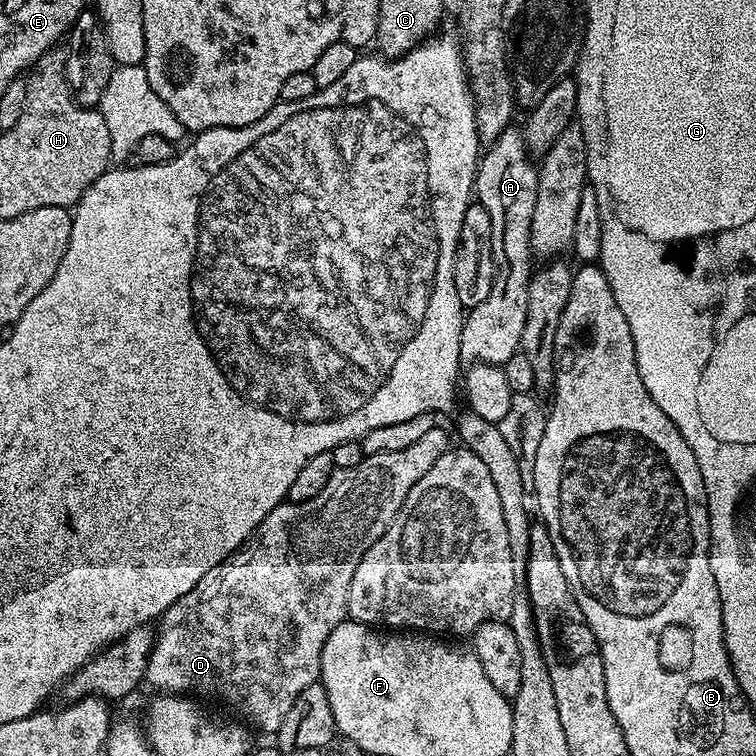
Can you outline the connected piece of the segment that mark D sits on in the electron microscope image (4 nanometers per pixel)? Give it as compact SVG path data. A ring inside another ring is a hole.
M437 426L431 428L422 438L418 438L418 442L413 442L410 446L406 446L406 450L393 450L391 454L374 454L373 456L365 456L362 462L358 462L358 466L350 466L349 468L338 468L333 471L330 482L326 482L326 486L322 486L322 494L318 494L314 498L310 498L301 504L285 502L280 504L274 510L270 510L270 514L266 514L266 518L259 524L256 531L248 537L240 549L232 556L228 557L223 564L219 564L210 574L206 574L206 578L202 578L202 582L198 582L198 586L194 586L194 590L190 590L190 594L186 594L182 598L178 598L178 602L174 602L174 606L167 608L158 621L158 631L155 633L152 642L152 653L148 655L148 671L146 673L147 683L153 684L160 694L196 694L192 692L201 692L204 696L225 696L234 707L240 712L245 712L262 731L268 734L274 734L282 726L282 718L286 718L286 713L290 710L290 706L294 706L294 702L298 699L298 694L302 694L302 690L306 690L306 686L317 683L320 679L320 663L322 662L322 646L326 646L326 638L330 638L330 630L334 630L334 626L338 626L348 616L348 599L350 598L350 581L354 578L354 570L358 570L358 562L362 562L362 558L370 550L370 546L374 546L374 542L378 542L378 538L382 538L382 534L386 534L386 530L390 526L390 522L398 514L398 510L402 506L402 502L406 502L406 494L410 494L410 490L414 490L414 482L418 482L418 478L422 478L422 474L426 474L426 470L430 470L430 466L434 466L434 462L438 462L438 458L444 452L449 451L448 436L442 430L443 427Z

